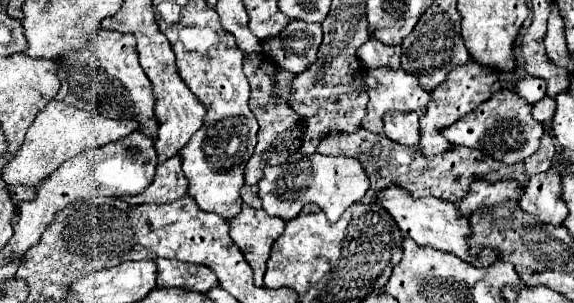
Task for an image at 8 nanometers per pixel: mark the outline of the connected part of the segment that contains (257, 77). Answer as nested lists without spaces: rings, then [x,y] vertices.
[[[248,53],[244,59],[244,73],[250,81],[250,111],[256,115],[260,131],[258,131],[258,151],[252,155],[252,159],[246,165],[246,185],[242,187],[242,199],[250,207],[262,207],[258,197],[258,181],[264,177],[266,165],[278,165],[284,159],[288,159],[292,153],[300,149],[300,121],[296,119],[296,113],[292,107],[288,107],[288,83],[292,83],[294,75],[276,67],[272,59],[264,53]]]

